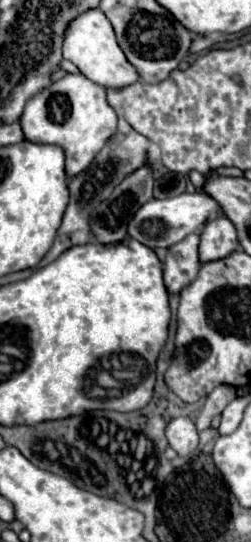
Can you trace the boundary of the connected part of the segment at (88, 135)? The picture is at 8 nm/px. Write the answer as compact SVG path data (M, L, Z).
M67 74L27 102L19 124L25 140L61 146L65 152L67 178L73 178L93 162L93 156L105 146L109 136L113 136L117 130L117 114L107 104L103 86L87 80L83 74Z

